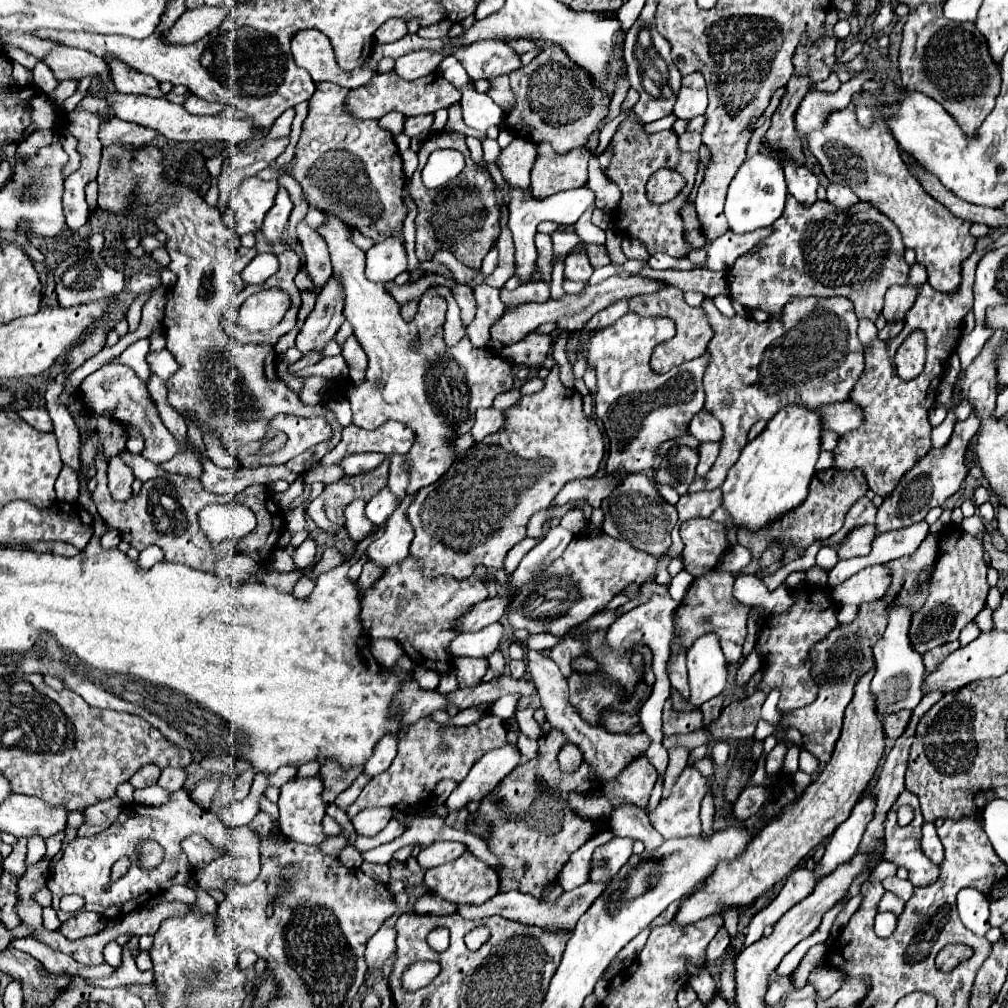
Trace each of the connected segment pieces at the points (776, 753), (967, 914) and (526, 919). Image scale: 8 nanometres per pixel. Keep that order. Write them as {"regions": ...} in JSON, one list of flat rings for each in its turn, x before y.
{"regions":[[[778,741,778,745,766,757,766,765,768,765,766,771,770,775,778,775,780,773,782,763,784,763,784,755,786,755,786,745,784,745,784,741]],[[962,889,956,897,958,913,962,923,978,937,984,937,990,929,990,911,988,911,988,899,976,891,976,889]],[[584,883,568,893,562,893,560,899,556,903,540,903,538,899,534,899,532,895,524,895,520,891,510,891,510,893,498,893,494,895,494,899,488,899,482,905,470,905,470,903,458,903,458,915,462,915,464,919,482,919,482,917,490,917,490,915,502,915,506,919,514,919,520,923,528,923,528,925,538,925,538,927,552,927,552,929,574,929,576,921,580,919,582,913,586,913,586,909,598,899,598,895,606,889,606,885,598,885,598,883]]]}

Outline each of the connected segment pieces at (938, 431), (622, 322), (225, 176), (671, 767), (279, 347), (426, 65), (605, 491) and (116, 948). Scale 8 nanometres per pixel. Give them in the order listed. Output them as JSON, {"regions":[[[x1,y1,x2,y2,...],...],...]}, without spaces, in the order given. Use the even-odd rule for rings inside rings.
{"regions":[[[948,411,946,413,946,419,938,427,934,427,932,433,930,433,930,439,932,439,932,445,934,447,942,447,942,443,950,439,954,423,956,423,956,413,954,411]],[[626,313,610,327,600,327,590,333,586,343,586,363,594,367,598,379,598,393,594,397,594,413,604,423,606,435,610,439,610,451,606,459,606,475,628,475,628,473,654,473,654,467,666,459,666,453,660,453,666,441,676,441,688,433,688,421,704,407,704,389,702,375,708,363,708,355,686,361,664,375,658,375,650,367,652,349,668,341,674,335,674,323,666,317,640,317,636,313]],[[258,161,254,165,248,165,248,167,242,167,242,169,224,169,222,171,222,179,218,181,220,185,220,201,216,205,216,209,220,213,226,211,226,203,228,203,228,197,232,193,234,187,238,187,238,183,244,179,244,177,250,177,250,175,256,175,260,169,264,169,268,165,265,161]],[[676,747,676,749,670,749,668,755,670,755,670,763,668,763,668,769,666,769,666,775,664,775,662,797,670,795,670,787,674,787,674,779,678,779,678,775,686,769,688,751,684,747]],[[294,327,294,329,292,329,292,331,288,331,286,335,282,335,282,337,278,339,278,343,274,345,274,349,276,349,278,353,282,353,282,351,286,351,286,349,294,347,294,337,296,337,296,333,298,333,298,327]],[[414,51,396,59,394,75,406,81,414,81,418,77,430,75,436,71,438,63,446,57,446,53,430,53,430,51]],[[592,477,592,479,572,479,570,483,566,483,566,487,562,487,562,491,558,493,554,505,566,505,570,501,578,501,584,499,588,501,592,507,600,507,602,499,610,495,610,491,614,487,618,487,622,483,622,479,612,479,612,477]],[[110,941,104,947,104,961,112,967,120,967,120,955,122,955,122,947,116,941]]]}

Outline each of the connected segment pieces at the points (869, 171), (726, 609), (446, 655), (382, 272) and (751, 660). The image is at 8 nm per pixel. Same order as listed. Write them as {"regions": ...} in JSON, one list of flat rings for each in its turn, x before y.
{"regions":[[[854,105,828,117,826,127,806,135,808,147,820,161,824,175,834,183,848,185,858,199,872,201,902,231,904,245,916,251,916,259,926,267,928,283,942,293,954,291,960,283,960,263,972,253,976,239,970,235,970,221,958,219,942,203,924,191,900,157,898,141,880,119,872,127,860,127]],[[710,571,704,577,694,579,686,597,682,599,682,603,676,609,674,629,676,629,676,633,682,635,684,647,690,647,694,643,694,639,698,639,700,635,704,635,708,631,716,633,726,661,738,663,738,659,742,657,742,645,746,639,746,617,748,617,750,609,734,599,732,583,734,583,734,577,728,571]],[[408,555,398,567,386,571,386,575,382,575,372,587,364,591,360,621,364,633,372,639,396,639,414,665,444,675,454,667,456,657,450,651,450,643,462,633,456,625,458,619,470,611,474,603,480,603,484,599,488,599,486,585,474,575,470,579,450,579,450,575,426,579,426,575,422,575,422,567,418,567,418,563,414,563,414,557]],[[386,237,366,251,366,277,370,281,392,281,406,271,406,247,400,237]],[[754,645,754,649,750,651,750,655,746,657,746,661,740,665,740,669,738,669,738,677,736,677,736,683,740,685,740,687,744,687,746,685,746,681,750,679,750,675,756,671,756,669,760,669,760,665,762,665,762,659,760,659,760,651,758,651,758,647]]]}

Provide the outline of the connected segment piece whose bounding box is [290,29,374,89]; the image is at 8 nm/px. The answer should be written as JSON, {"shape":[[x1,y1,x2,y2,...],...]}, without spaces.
{"shape":[[314,29,298,31,298,35,294,35,294,39,290,41,290,47,292,47,292,57,296,65,304,67,316,83,332,81,336,85,356,89,374,77,374,71,360,69,358,79,350,79,350,73,342,71,336,65,332,45,328,37,322,35,320,31,314,31]]}

